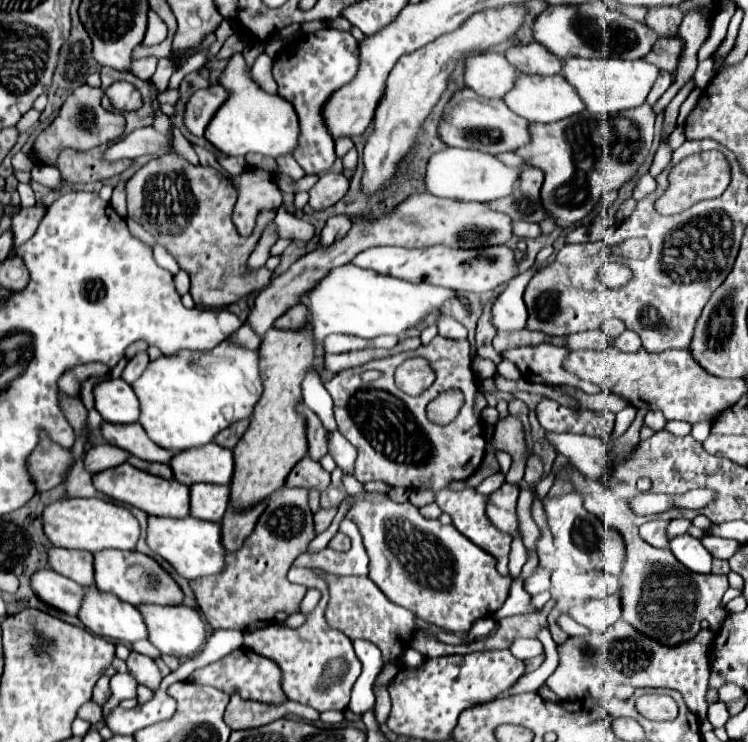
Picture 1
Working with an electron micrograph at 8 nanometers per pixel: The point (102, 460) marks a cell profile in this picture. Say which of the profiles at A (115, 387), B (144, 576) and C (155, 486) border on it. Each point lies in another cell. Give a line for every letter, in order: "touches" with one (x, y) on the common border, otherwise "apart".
A: apart
B: apart
C: touches (108, 468)

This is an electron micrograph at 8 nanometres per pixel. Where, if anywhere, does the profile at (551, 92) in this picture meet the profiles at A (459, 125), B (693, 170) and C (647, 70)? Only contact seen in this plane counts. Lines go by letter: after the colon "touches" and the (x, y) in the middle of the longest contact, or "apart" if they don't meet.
A: touches (514, 112)
B: apart
C: touches (574, 90)

